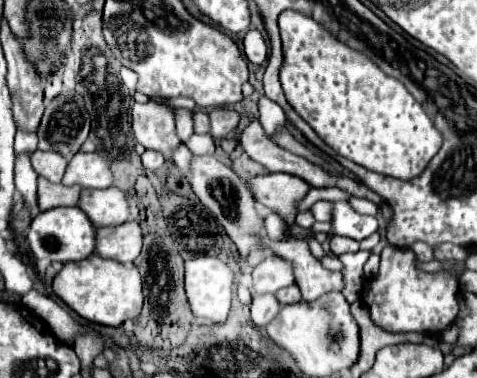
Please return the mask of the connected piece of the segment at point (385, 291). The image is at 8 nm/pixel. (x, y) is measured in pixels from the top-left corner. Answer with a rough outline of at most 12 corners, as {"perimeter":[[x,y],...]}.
{"perimeter":[[411,248],[381,252],[363,284],[385,332],[439,334],[459,314],[455,274],[427,274]]}

